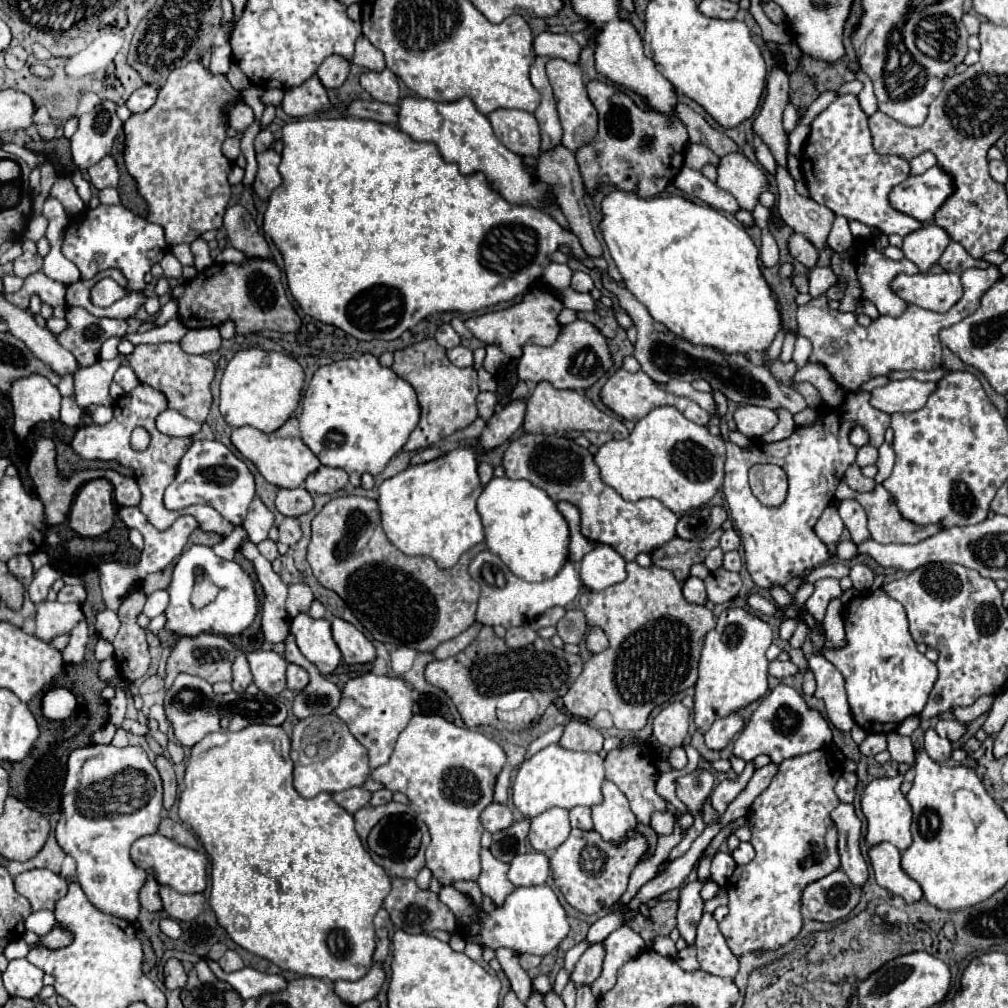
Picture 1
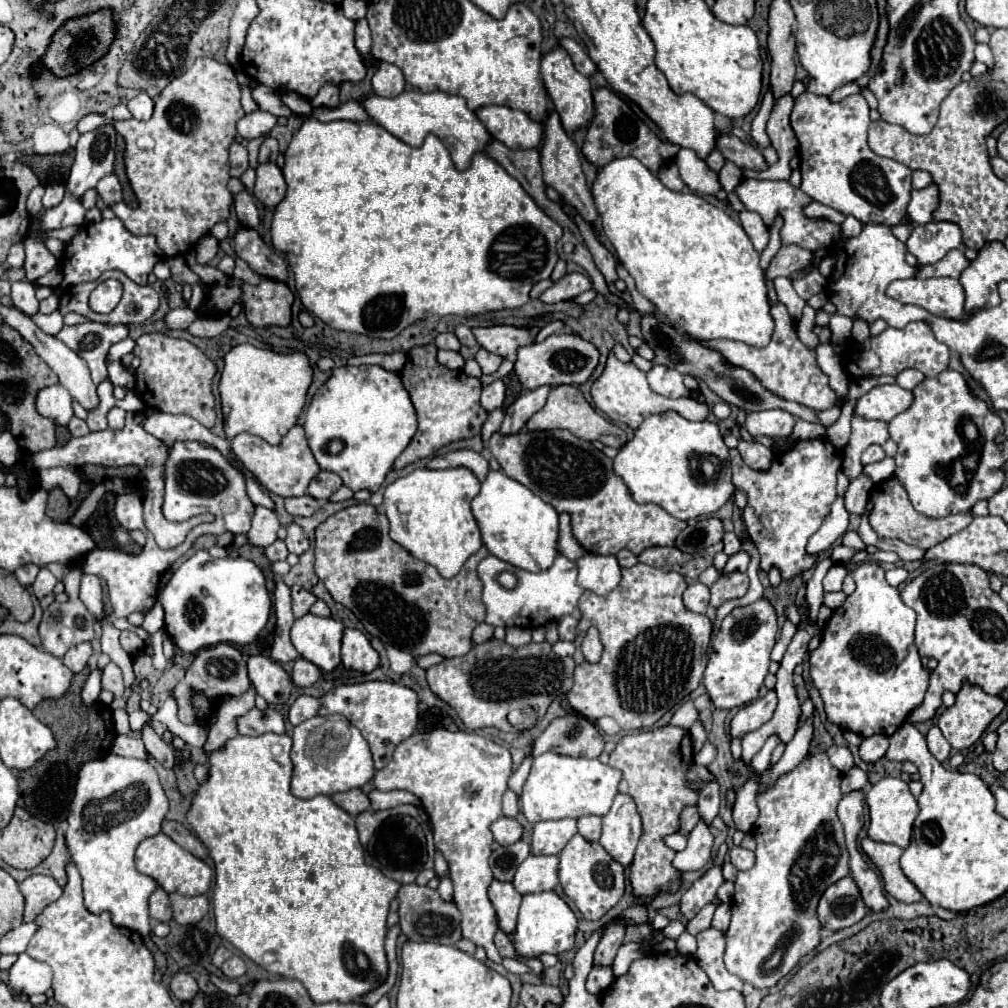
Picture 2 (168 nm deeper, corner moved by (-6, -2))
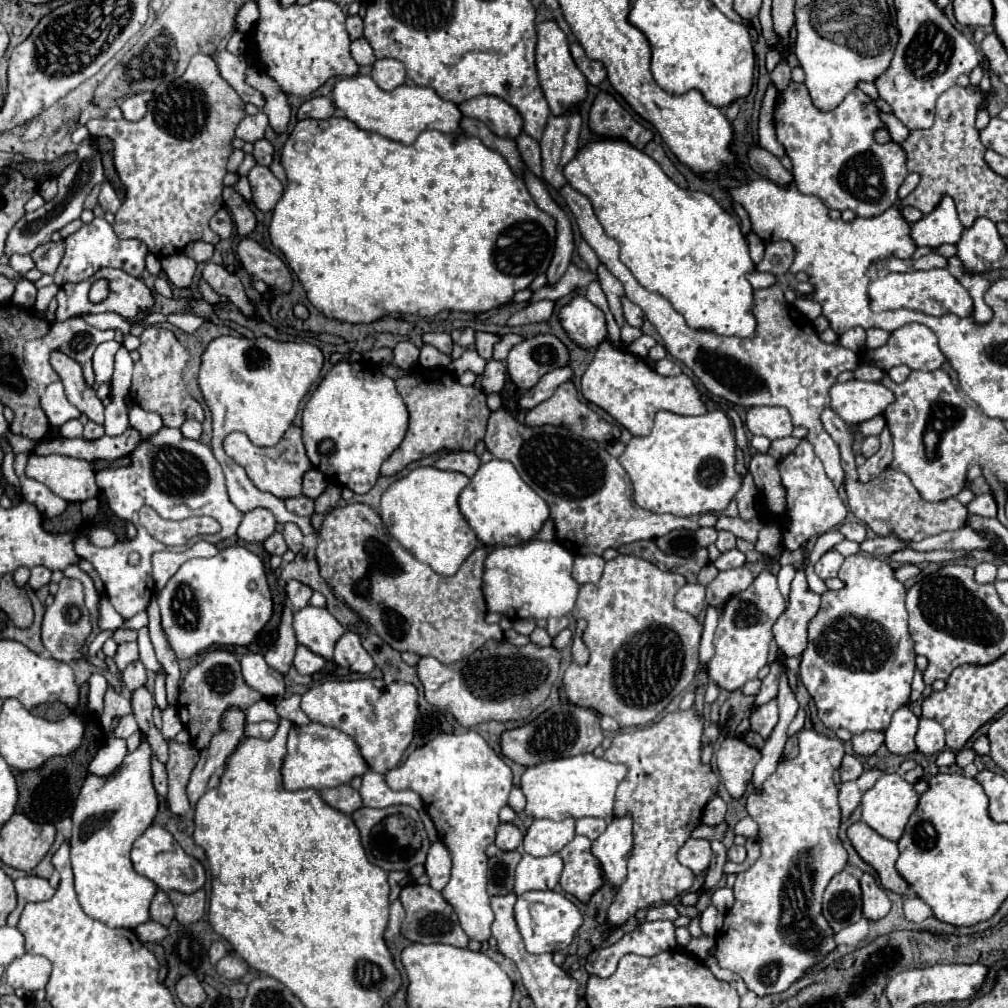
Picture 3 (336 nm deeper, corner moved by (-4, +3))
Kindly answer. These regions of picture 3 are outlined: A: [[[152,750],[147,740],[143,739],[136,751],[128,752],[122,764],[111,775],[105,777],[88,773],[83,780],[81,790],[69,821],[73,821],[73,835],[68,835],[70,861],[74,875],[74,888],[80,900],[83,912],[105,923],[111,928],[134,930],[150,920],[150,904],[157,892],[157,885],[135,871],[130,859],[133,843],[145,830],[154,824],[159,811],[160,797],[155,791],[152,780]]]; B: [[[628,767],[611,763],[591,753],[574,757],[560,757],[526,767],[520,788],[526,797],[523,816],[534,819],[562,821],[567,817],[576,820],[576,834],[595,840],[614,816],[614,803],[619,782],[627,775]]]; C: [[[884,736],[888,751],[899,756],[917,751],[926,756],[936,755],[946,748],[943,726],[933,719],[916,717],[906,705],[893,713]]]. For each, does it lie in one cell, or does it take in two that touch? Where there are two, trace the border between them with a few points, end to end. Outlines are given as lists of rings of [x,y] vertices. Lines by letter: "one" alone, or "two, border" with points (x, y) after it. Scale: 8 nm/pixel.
A: one
B: two, border (608, 819), (599, 816), (580, 816), (576, 820)
C: two, border (920, 718), (914, 734), (914, 742), (918, 750)

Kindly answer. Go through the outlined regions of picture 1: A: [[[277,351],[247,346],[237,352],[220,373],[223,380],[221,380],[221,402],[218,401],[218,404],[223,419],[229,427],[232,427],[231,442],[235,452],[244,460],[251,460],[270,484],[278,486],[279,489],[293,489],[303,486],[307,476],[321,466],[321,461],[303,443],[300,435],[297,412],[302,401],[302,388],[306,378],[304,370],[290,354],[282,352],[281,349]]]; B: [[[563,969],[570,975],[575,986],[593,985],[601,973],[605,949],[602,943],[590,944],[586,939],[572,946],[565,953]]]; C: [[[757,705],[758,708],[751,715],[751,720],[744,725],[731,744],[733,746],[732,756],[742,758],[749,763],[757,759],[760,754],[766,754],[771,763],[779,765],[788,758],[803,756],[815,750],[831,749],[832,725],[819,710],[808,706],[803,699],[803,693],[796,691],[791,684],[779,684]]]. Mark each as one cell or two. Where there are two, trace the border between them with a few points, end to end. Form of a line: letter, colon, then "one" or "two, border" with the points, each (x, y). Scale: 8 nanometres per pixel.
A: two, border (296, 414), (292, 414), (279, 427), (268, 433), (252, 425), (241, 425), (232, 429)
B: two, border (591, 946), (578, 958), (570, 974)
C: one

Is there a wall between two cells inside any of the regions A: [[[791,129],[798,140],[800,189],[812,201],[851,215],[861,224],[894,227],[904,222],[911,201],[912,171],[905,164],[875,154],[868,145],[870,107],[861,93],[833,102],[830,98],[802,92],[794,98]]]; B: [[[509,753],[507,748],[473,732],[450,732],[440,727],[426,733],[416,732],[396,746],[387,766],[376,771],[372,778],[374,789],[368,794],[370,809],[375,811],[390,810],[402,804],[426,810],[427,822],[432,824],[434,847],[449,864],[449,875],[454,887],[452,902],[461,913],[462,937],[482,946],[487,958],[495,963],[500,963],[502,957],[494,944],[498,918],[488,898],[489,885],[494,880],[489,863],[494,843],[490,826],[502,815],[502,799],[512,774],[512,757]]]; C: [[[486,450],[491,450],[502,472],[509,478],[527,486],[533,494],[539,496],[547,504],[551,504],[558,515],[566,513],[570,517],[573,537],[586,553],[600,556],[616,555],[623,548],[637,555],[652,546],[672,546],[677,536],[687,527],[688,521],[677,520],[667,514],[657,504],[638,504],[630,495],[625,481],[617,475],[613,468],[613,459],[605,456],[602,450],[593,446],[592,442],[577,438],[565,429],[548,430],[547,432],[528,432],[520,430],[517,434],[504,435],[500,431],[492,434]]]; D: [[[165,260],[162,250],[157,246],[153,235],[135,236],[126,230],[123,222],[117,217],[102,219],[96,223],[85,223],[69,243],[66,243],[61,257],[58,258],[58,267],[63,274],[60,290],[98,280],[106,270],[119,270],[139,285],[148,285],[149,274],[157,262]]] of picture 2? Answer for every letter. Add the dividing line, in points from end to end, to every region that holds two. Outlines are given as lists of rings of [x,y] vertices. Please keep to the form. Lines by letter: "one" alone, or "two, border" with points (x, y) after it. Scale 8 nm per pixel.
A: one
B: two, border (374, 789), (382, 791), (391, 789), (410, 791), (422, 806)
C: one
D: one

